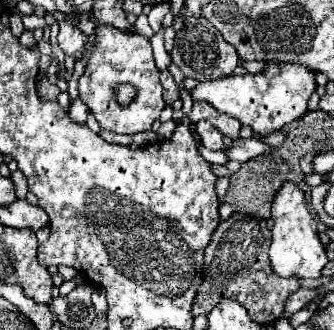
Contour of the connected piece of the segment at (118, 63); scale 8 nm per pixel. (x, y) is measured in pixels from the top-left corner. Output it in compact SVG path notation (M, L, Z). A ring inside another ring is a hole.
M114 26L96 28L96 50L86 64L82 78L78 80L78 90L82 102L96 116L100 126L110 132L136 134L136 132L150 130L152 122L160 118L160 112L164 108L160 70L154 64L150 40L136 32L122 32ZM118 84L136 86L140 90L140 98L134 98L128 106L122 106L114 90Z

